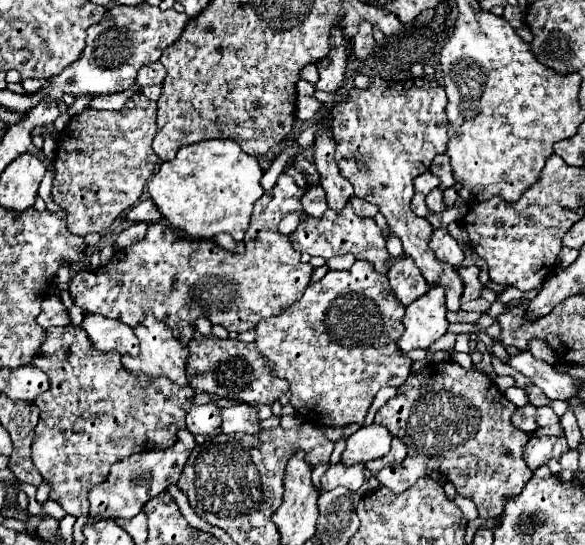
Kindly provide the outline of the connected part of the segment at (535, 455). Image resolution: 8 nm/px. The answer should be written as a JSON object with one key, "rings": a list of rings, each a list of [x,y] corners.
{"rings":[[[531,436],[525,446],[525,462],[531,470],[547,464],[551,458],[561,458],[569,450],[565,436]]]}

